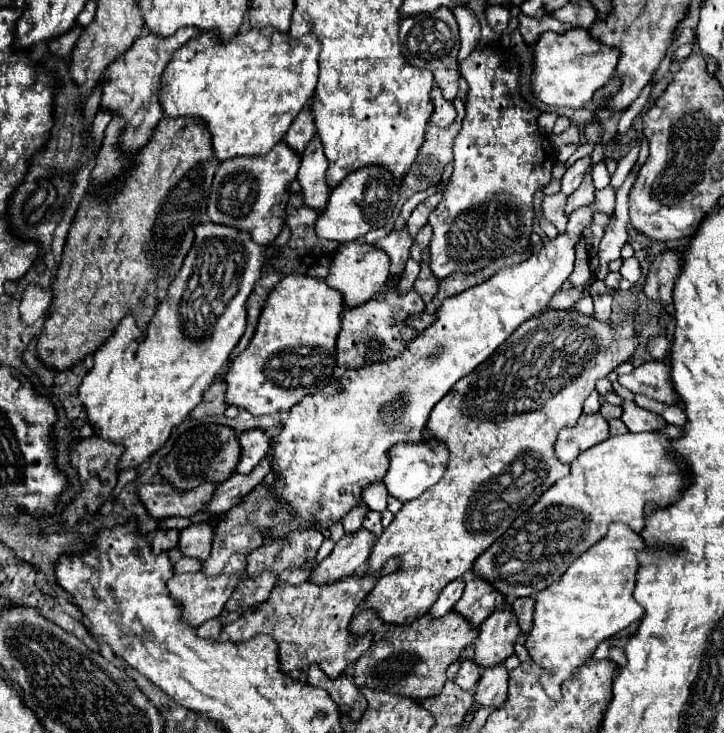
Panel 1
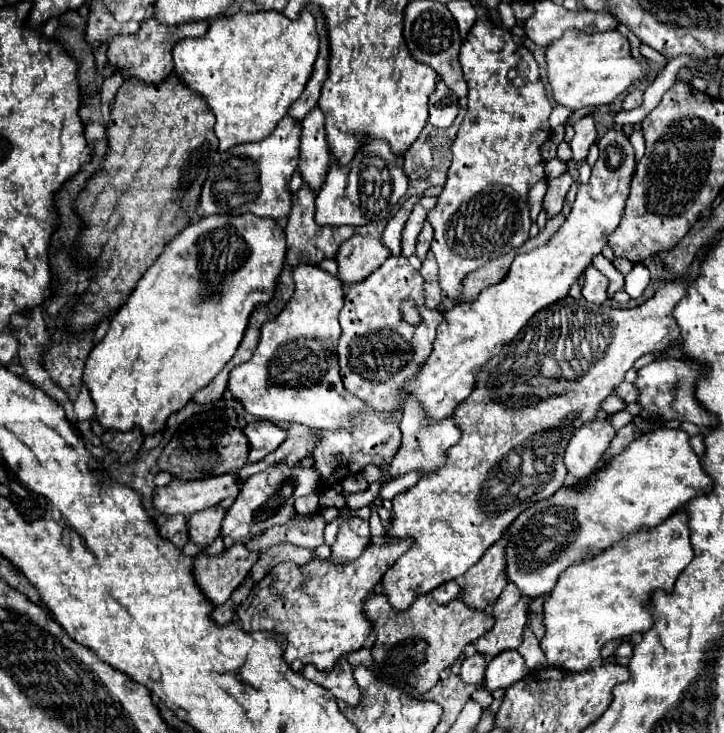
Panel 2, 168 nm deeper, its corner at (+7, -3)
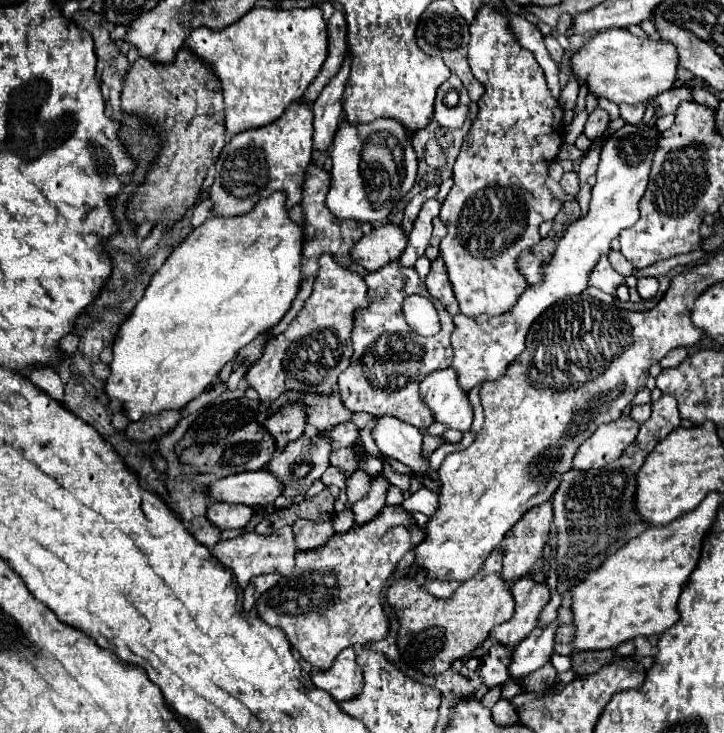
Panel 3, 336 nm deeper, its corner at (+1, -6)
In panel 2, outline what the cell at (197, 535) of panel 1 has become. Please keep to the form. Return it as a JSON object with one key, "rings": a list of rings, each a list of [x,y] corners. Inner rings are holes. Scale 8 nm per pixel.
{"rings":[[[208,507],[200,513],[194,513],[188,519],[188,537],[194,545],[198,547],[206,547],[212,545],[214,539],[220,533],[220,523],[224,517],[224,509],[222,507]]]}

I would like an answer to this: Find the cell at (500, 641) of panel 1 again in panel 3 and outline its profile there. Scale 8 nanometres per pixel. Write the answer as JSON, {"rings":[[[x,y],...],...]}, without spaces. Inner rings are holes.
{"rings":[[[528,572],[528,576],[520,576],[512,584],[512,594],[516,600],[514,616],[508,622],[498,624],[490,632],[492,638],[508,648],[520,644],[538,626],[540,612],[550,600],[548,582],[544,580],[542,584],[534,584],[534,572]]]}

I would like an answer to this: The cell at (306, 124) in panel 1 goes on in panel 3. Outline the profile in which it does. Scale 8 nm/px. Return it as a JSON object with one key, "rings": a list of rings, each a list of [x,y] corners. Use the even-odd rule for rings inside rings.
{"rings":[[[334,12],[328,20],[328,58],[316,76],[316,80],[310,84],[310,88],[304,92],[304,98],[308,102],[314,102],[322,88],[330,82],[330,78],[338,72],[346,58],[348,42],[346,42],[346,16],[344,12]]]}

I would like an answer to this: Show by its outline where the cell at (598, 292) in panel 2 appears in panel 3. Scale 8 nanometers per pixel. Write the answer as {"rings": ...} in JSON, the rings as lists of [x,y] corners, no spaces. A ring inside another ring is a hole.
{"rings":[[[602,256],[602,260],[598,260],[598,264],[594,266],[594,272],[590,272],[590,286],[614,296],[620,284],[624,284],[624,278],[610,266],[608,258]]]}

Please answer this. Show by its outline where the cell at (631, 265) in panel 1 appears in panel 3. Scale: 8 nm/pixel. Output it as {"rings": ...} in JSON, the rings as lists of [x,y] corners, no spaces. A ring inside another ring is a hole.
{"rings":[[[640,278],[638,280],[638,292],[644,300],[650,300],[658,292],[658,280],[656,278]]]}

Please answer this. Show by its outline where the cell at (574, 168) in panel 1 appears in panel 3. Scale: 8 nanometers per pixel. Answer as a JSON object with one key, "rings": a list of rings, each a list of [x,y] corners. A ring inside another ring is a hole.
{"rings":[[[598,106],[594,112],[590,112],[588,122],[586,122],[586,128],[584,128],[584,134],[586,134],[590,140],[594,140],[596,136],[602,136],[602,134],[604,134],[608,122],[610,122],[610,120],[608,120],[608,112]]]}

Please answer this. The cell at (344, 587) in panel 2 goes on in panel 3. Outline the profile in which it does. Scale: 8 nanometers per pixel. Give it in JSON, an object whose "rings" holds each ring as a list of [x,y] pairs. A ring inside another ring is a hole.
{"rings":[[[384,506],[382,512],[366,524],[356,524],[344,534],[334,534],[322,548],[310,552],[296,552],[296,568],[290,576],[284,576],[274,588],[264,592],[258,600],[258,616],[272,626],[284,630],[288,642],[300,652],[304,660],[320,670],[328,670],[336,656],[354,644],[368,644],[382,640],[388,634],[390,618],[384,612],[382,590],[394,572],[402,556],[424,540],[422,528],[416,524],[410,512],[402,506]]]}

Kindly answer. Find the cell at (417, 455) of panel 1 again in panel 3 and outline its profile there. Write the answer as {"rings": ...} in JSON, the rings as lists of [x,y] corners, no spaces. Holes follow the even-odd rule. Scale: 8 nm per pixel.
{"rings":[[[452,366],[430,372],[420,382],[420,394],[432,410],[436,422],[442,422],[448,428],[456,428],[460,432],[472,426],[474,410],[468,402],[468,394],[458,388],[458,374]]]}

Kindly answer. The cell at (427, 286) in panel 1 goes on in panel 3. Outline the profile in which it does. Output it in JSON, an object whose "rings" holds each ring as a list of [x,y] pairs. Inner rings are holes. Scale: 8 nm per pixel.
{"rings":[[[438,256],[434,262],[432,262],[432,270],[430,274],[426,276],[426,286],[428,286],[428,292],[438,298],[446,308],[448,312],[454,316],[460,312],[458,308],[458,300],[454,296],[454,290],[452,290],[452,284],[446,276],[446,264],[442,260],[442,256]]]}

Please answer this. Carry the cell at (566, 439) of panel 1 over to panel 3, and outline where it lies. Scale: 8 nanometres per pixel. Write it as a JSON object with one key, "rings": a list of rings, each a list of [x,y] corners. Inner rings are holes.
{"rings":[[[620,416],[608,424],[600,424],[596,432],[578,448],[574,456],[574,468],[590,470],[602,468],[614,462],[622,450],[636,440],[640,424],[630,416]]]}

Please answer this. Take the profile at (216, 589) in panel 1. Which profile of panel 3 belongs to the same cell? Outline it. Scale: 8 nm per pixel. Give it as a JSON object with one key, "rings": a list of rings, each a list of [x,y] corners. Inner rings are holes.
{"rings":[[[292,526],[280,528],[274,534],[258,534],[258,532],[246,532],[238,538],[232,540],[222,540],[212,548],[212,554],[228,568],[232,574],[238,578],[238,584],[246,588],[252,576],[258,574],[268,574],[278,570],[282,576],[290,576],[294,570],[294,556],[296,556],[296,542],[294,542],[294,532]]]}

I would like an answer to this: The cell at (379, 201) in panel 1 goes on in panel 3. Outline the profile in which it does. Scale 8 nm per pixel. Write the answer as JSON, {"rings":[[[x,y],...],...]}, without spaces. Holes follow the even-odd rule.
{"rings":[[[378,118],[366,124],[348,124],[348,120],[342,120],[332,142],[330,158],[332,158],[332,184],[326,196],[326,204],[336,218],[352,218],[358,222],[382,222],[390,214],[394,204],[402,200],[414,186],[418,168],[410,134],[406,132],[404,140],[404,126],[392,118]]]}

